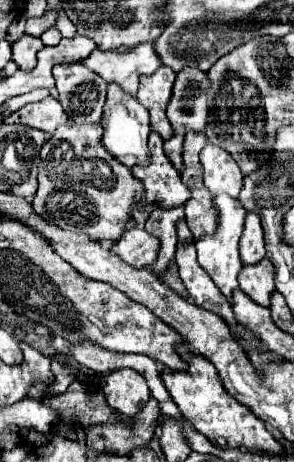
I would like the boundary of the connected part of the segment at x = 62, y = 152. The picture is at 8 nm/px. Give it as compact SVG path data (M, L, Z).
M67 123L59 125L51 139L41 147L39 189L33 209L45 221L87 233L97 241L115 241L125 231L125 221L133 203L143 199L143 185L131 171L113 159L101 145L103 127L99 123Z

